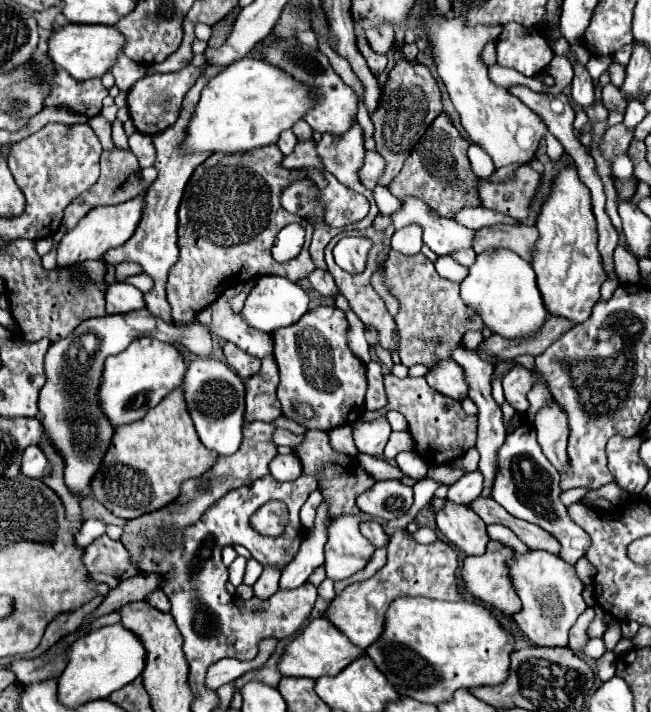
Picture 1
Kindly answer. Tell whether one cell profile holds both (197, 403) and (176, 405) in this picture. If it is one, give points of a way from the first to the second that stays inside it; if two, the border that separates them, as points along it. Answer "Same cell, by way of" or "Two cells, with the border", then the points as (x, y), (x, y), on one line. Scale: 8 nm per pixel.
Two cells, with the border (183, 385), (188, 410), (202, 444), (219, 455)

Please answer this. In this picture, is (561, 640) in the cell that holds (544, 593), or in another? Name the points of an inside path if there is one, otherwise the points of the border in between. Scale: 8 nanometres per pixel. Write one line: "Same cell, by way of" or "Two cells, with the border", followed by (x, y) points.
Same cell, by way of (550, 618)

